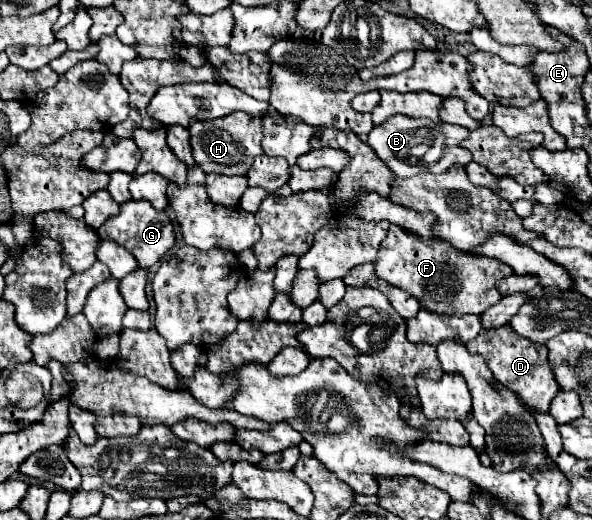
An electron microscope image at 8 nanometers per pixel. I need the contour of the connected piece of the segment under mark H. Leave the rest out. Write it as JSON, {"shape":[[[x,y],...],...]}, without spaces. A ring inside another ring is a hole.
{"shape":[[[232,112],[216,120],[192,120],[188,130],[194,160],[200,168],[204,168],[204,172],[220,172],[228,176],[246,174],[248,168],[252,166],[252,160],[264,152],[260,146],[262,140],[260,116],[248,116],[246,112]]]}

